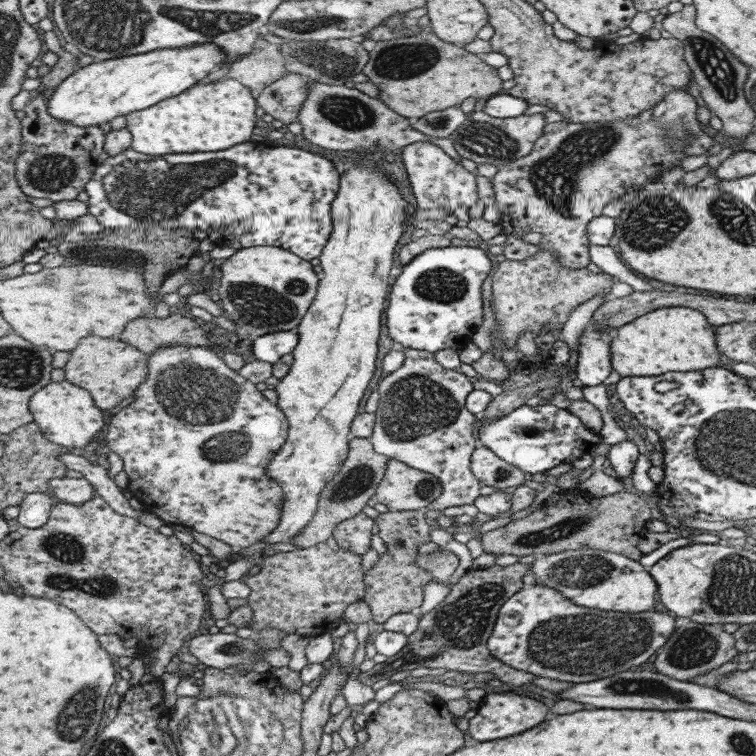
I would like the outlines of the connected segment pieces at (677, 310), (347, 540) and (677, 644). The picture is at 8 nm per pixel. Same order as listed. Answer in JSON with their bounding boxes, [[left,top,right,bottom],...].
[[611,306,721,377],[333,512,374,555],[654,622,738,681]]

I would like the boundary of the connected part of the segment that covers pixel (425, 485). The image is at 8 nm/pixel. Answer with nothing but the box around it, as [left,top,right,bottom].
[374,459,442,511]

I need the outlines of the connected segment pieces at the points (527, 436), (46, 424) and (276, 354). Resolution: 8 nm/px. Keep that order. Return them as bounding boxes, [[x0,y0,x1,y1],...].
[[475,403,600,473],[29,379,105,452],[253,329,299,366]]

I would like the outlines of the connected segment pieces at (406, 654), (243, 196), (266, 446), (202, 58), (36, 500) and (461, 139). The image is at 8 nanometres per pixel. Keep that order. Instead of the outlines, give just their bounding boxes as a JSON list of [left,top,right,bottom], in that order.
[[355,563,536,688],[85,141,339,261],[105,345,289,548],[48,43,227,128],[15,492,55,529],[449,111,547,167]]

